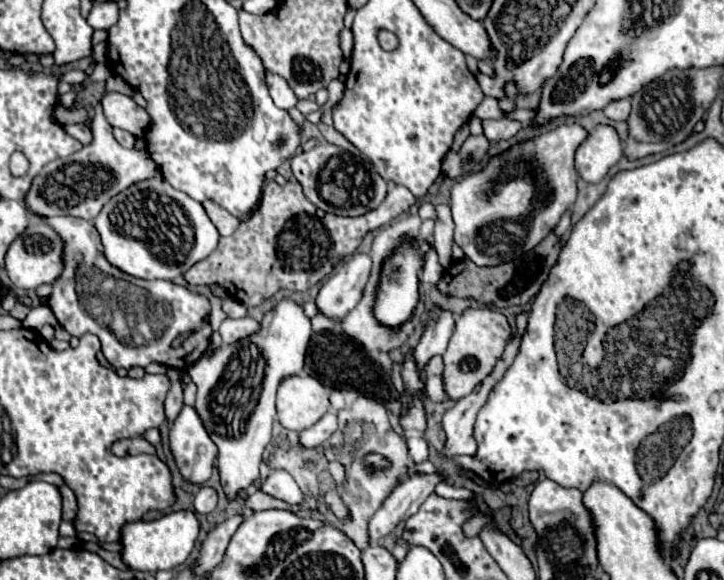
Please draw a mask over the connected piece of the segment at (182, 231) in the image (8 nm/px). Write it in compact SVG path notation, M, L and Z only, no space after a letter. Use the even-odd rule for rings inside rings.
M161 176L133 184L125 192L113 196L101 208L93 224L101 234L101 242L109 262L119 270L137 278L175 280L177 276L185 274L187 268L191 268L195 262L207 258L217 248L219 242L219 232L209 220L201 202L173 188Z

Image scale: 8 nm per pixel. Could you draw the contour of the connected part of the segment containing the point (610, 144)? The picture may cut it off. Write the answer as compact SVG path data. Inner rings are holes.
M597 126L575 152L575 168L585 182L597 184L623 156L617 132L611 126Z

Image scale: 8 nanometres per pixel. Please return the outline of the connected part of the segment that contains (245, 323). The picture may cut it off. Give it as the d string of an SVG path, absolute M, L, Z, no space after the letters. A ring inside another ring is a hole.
M245 316L245 318L225 318L219 326L219 334L223 338L225 344L237 342L241 338L245 338L245 334L253 334L253 330L257 330L259 322Z

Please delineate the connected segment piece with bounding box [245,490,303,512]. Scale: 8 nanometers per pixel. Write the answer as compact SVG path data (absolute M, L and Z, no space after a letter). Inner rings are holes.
M257 490L257 492L249 494L249 496L245 498L245 506L247 506L247 508L251 508L251 510L281 508L281 510L291 510L291 512L297 512L297 510L301 510L301 508L303 508L303 506L289 506L289 504L285 504L285 502L281 502L281 500L273 498L273 496L269 496L269 494L265 494L265 492L261 492L261 490Z

